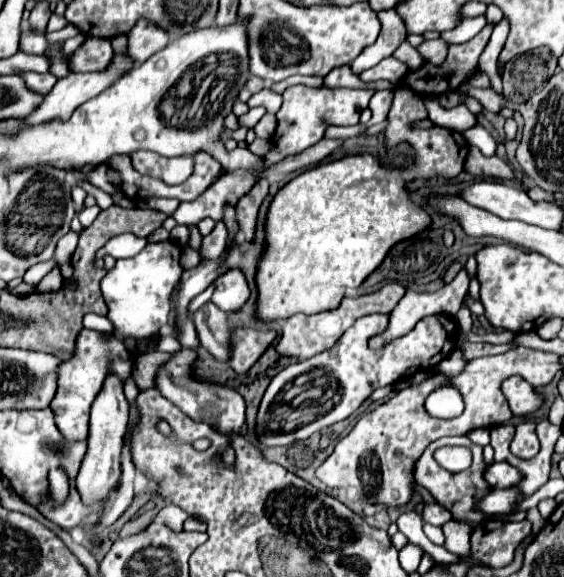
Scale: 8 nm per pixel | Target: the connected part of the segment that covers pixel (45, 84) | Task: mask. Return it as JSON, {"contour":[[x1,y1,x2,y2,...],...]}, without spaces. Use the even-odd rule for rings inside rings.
{"contour":[[25,72,25,74,21,74,21,76,23,76,23,80,27,82,27,86,29,86,31,90,39,92,39,94,47,94,47,92,51,92,51,88,53,88,55,82,57,82,57,78,55,78,53,74,49,74,49,72,45,72,45,74]]}

